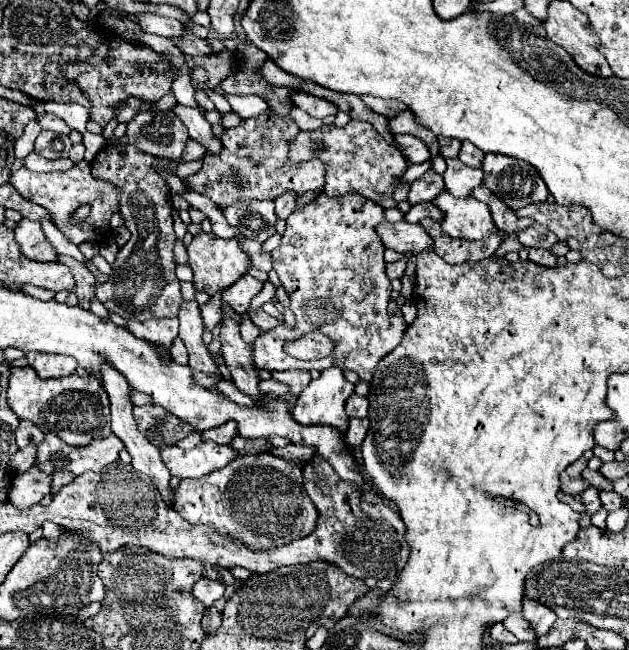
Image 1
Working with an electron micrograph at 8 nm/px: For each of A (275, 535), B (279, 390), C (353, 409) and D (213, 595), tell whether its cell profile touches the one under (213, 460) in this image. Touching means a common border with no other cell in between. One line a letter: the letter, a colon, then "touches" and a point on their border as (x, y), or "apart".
A: touches (210, 471)
B: apart
C: apart
D: apart

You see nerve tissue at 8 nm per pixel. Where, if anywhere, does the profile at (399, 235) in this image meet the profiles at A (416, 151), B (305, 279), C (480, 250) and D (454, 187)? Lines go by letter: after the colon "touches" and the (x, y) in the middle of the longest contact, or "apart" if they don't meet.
A: apart
B: touches (378, 234)
C: touches (428, 234)
D: apart

